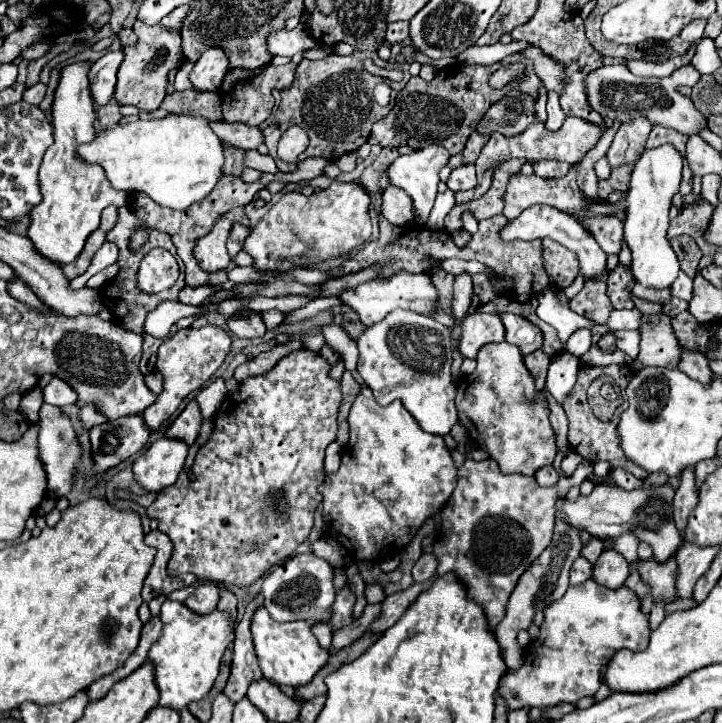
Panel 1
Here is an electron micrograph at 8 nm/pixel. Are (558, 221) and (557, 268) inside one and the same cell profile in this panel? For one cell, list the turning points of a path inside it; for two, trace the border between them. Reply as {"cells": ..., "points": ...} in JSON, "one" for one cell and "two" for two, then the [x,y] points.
{"cells":"two","points":[[541,242],[544,238],[549,238],[577,254],[578,264],[580,265],[579,271]]}

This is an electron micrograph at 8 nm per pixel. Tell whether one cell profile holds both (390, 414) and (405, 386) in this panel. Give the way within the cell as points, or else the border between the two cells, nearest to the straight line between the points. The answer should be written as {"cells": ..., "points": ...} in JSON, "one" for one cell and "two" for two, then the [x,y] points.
{"cells":"two","points":[[364,384],[370,387],[379,405],[385,406],[394,402],[394,400],[401,400],[405,409],[417,420],[419,427],[423,431],[443,437]]}

